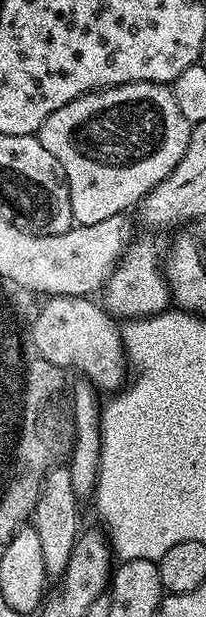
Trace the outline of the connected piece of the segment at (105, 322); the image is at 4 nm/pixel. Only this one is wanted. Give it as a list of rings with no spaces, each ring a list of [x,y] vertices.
[[[50,295],[43,301],[46,302],[39,307],[28,330],[29,340],[33,350],[37,350],[37,356],[63,371],[74,368],[76,372],[83,373],[86,376],[83,378],[95,390],[114,391],[125,386],[128,381],[126,348],[122,342],[123,330],[118,325],[114,326],[115,318],[90,297]]]

